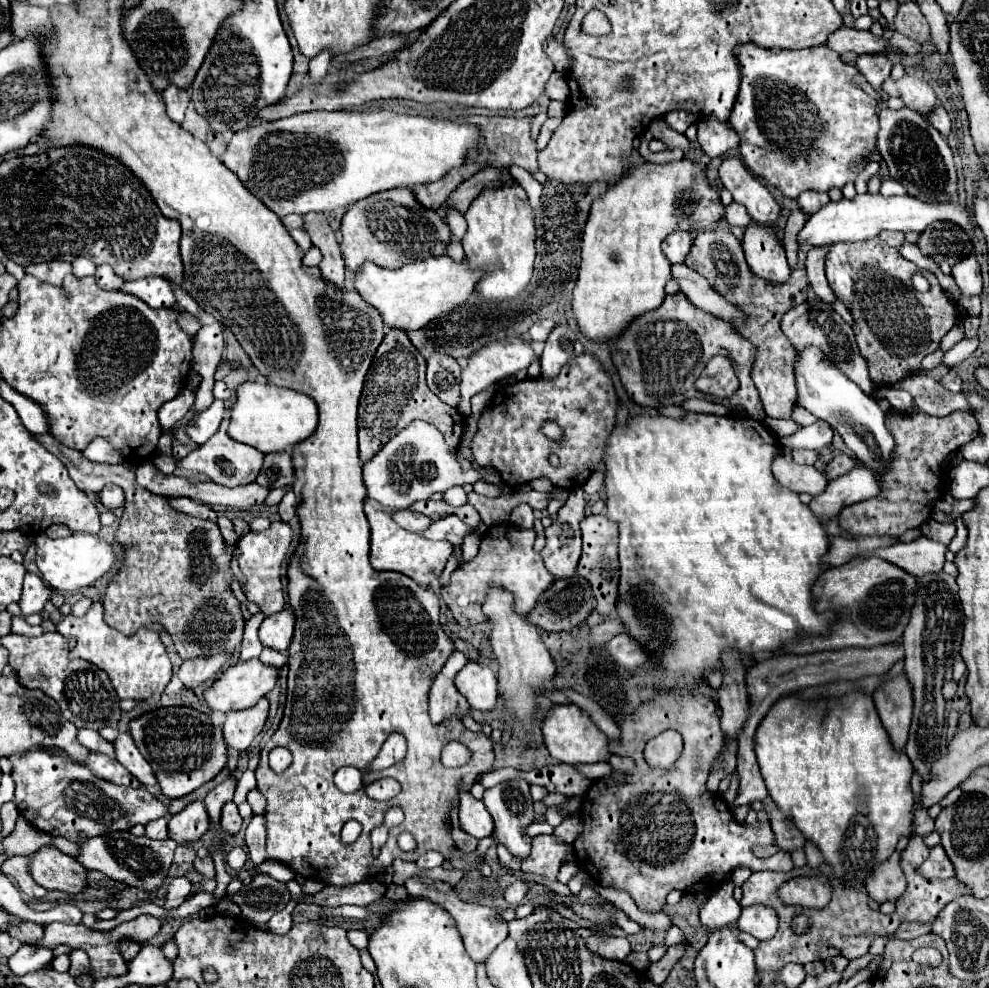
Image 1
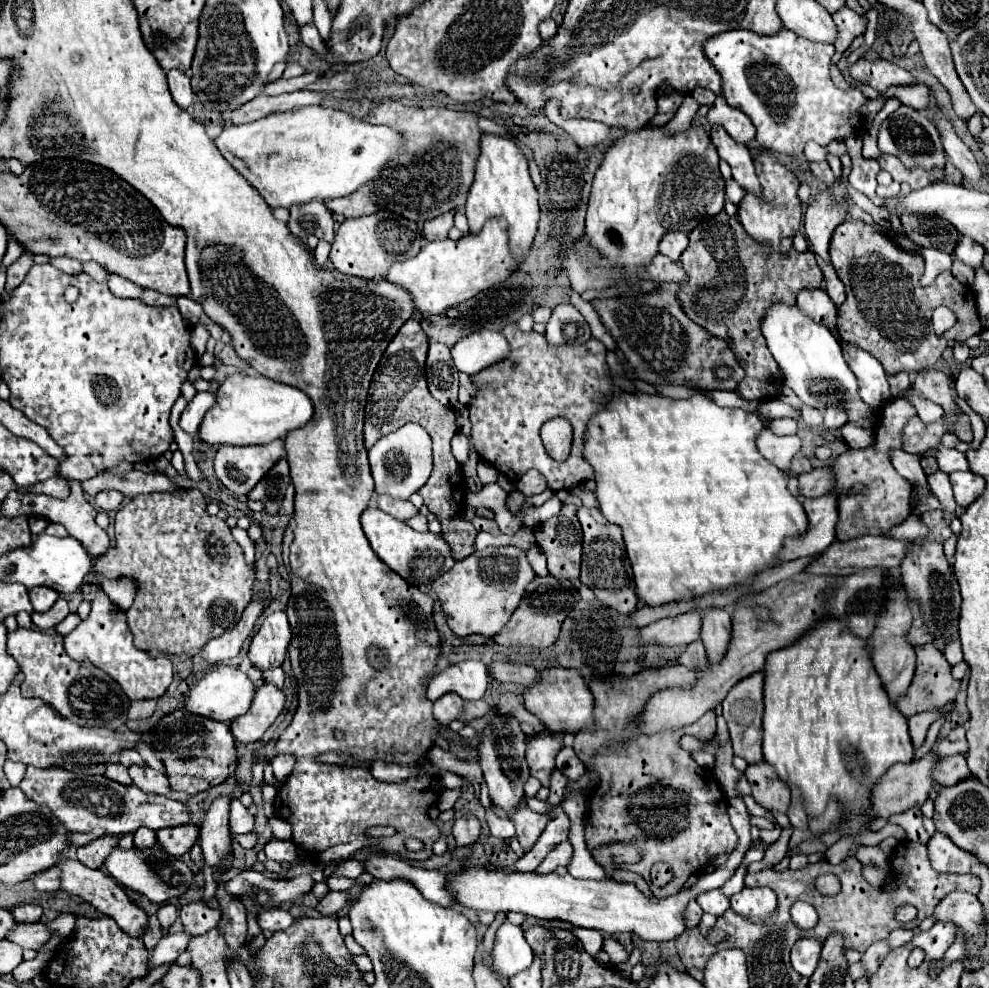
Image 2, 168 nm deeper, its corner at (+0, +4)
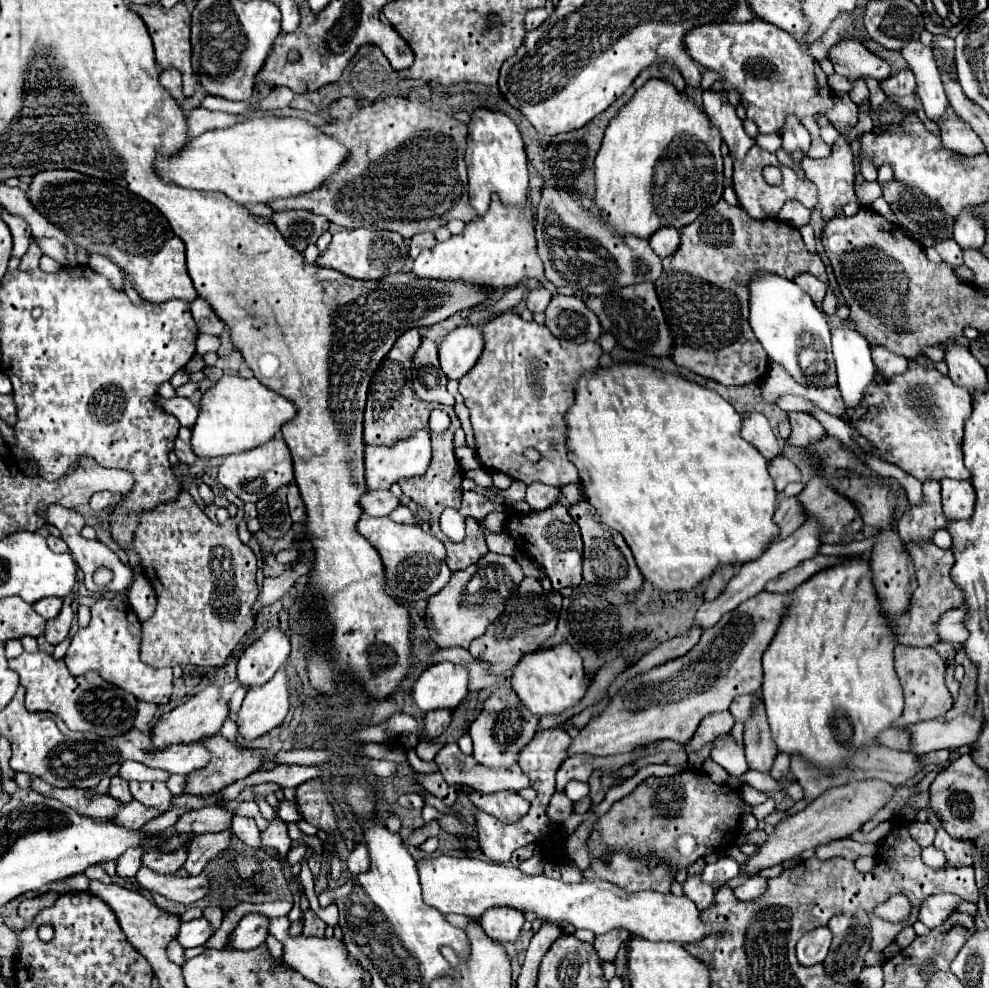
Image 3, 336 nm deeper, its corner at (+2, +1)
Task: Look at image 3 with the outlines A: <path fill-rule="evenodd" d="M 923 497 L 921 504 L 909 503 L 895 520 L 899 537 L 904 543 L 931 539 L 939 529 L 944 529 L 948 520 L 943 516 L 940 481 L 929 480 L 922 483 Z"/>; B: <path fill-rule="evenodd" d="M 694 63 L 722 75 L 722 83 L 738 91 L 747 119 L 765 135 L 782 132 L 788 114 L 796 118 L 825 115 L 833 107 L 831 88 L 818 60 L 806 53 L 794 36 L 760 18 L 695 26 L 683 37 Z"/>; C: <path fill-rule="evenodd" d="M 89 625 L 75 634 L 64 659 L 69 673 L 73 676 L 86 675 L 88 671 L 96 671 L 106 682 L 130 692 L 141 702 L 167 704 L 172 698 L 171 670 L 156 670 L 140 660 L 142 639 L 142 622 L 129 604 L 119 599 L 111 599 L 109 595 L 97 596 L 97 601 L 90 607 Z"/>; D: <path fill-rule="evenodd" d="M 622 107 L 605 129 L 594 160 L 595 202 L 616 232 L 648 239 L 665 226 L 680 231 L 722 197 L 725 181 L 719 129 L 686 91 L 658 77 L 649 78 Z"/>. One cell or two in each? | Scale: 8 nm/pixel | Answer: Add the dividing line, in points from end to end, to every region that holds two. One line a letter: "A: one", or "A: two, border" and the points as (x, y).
A: one
B: one
C: one
D: one

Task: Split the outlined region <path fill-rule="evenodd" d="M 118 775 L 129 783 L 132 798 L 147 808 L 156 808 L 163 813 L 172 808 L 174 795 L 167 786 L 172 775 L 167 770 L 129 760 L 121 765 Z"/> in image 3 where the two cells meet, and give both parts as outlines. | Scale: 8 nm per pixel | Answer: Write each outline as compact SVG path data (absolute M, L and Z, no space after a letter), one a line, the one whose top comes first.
M129 760L128 763L121 765L118 775L122 780L126 780L127 783L132 781L138 781L142 783L147 782L162 782L167 783L172 776L167 770L161 770L157 768L150 768L145 764L137 763Z
M132 781L129 786L132 798L139 800L147 808L156 808L163 813L172 808L174 795L169 791L167 783Z

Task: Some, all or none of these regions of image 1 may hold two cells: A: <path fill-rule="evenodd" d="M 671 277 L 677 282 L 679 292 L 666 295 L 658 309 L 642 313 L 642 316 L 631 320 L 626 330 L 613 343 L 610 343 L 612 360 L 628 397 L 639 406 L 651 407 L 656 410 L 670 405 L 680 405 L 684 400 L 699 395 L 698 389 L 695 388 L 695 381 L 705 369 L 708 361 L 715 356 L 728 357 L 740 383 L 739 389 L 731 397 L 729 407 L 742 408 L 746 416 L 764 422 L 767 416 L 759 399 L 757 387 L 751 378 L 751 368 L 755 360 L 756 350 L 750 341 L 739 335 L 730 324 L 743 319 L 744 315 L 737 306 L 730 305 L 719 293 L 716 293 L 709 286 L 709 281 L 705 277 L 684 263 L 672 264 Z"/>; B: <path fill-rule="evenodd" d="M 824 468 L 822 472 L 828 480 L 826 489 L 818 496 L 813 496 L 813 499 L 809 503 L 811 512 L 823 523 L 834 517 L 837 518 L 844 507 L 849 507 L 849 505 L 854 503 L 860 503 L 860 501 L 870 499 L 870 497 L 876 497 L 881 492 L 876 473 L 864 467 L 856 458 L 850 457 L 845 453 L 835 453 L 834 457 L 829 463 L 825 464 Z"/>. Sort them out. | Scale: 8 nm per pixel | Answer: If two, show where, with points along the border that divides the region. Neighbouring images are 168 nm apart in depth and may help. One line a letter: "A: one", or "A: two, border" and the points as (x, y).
A: two, border (679, 292), (682, 292), (700, 309), (725, 320), (729, 324)
B: two, border (858, 462), (844, 474), (828, 481)

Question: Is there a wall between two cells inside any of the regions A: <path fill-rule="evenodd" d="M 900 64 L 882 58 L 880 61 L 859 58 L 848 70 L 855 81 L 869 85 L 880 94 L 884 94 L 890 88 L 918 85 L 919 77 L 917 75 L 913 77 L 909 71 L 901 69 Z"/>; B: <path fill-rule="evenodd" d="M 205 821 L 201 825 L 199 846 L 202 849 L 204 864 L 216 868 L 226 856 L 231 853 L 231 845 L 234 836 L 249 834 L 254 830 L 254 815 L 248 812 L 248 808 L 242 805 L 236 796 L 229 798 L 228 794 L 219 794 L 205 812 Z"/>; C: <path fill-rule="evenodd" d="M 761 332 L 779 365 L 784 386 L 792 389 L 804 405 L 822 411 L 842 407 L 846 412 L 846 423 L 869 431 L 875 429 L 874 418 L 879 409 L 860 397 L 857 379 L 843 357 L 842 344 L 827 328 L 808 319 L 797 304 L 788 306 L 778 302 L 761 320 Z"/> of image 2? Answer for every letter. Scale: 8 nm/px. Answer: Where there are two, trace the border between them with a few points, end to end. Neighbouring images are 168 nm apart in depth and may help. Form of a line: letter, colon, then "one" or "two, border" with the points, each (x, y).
A: one
B: two, border (232, 798), (229, 802), (228, 828), (233, 836)
C: one

